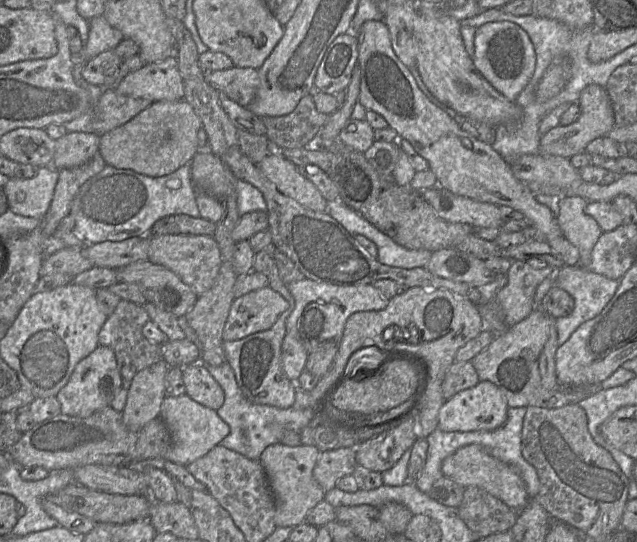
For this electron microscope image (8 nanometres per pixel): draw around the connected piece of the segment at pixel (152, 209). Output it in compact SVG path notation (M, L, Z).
M191 162L161 177L149 177L131 169L107 165L78 190L70 213L75 218L73 234L85 246L146 236L154 223L166 216L187 214L200 217L191 175Z

